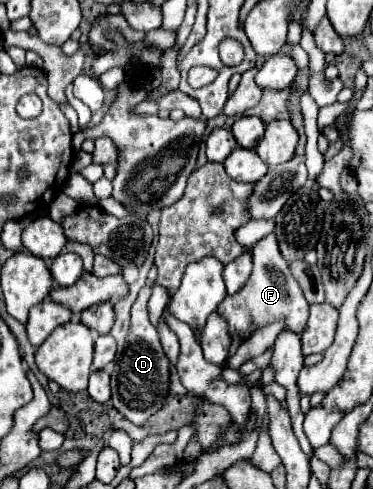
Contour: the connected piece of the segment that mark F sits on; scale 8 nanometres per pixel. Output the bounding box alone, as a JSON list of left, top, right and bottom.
[218,234,308,340]

